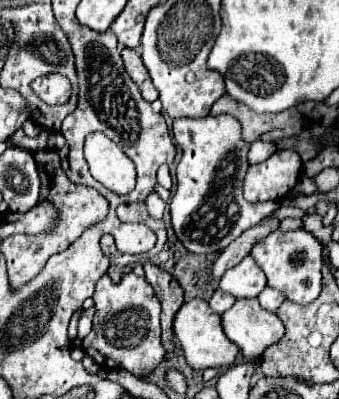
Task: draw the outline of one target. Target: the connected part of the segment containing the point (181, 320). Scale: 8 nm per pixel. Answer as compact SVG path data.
M190 300L184 302L182 308L176 312L174 318L174 336L176 342L180 346L182 356L186 358L186 364L192 370L206 370L206 368L220 368L220 366L232 366L236 354L240 352L238 346L234 342L230 342L226 338L226 334L222 332L222 324L220 324L220 316L216 312L210 310L208 302L204 300Z

